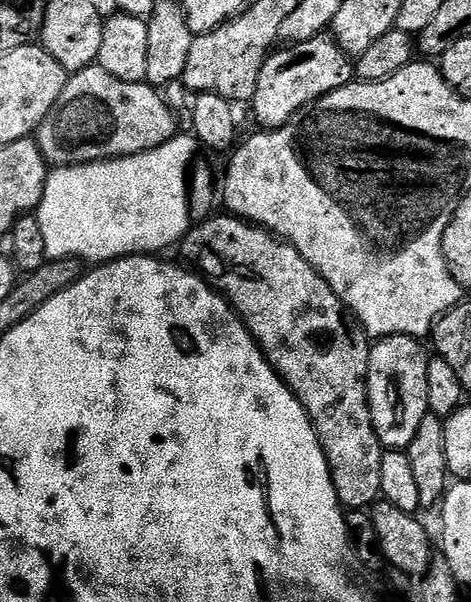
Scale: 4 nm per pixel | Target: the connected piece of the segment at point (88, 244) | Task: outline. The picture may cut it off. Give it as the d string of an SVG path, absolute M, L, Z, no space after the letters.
M176 134L169 142L141 154L48 171L45 194L37 209L47 260L77 260L98 266L122 256L163 254L166 248L174 244L176 247L193 224L187 189L188 171L197 156L197 141L194 135L186 135Z

